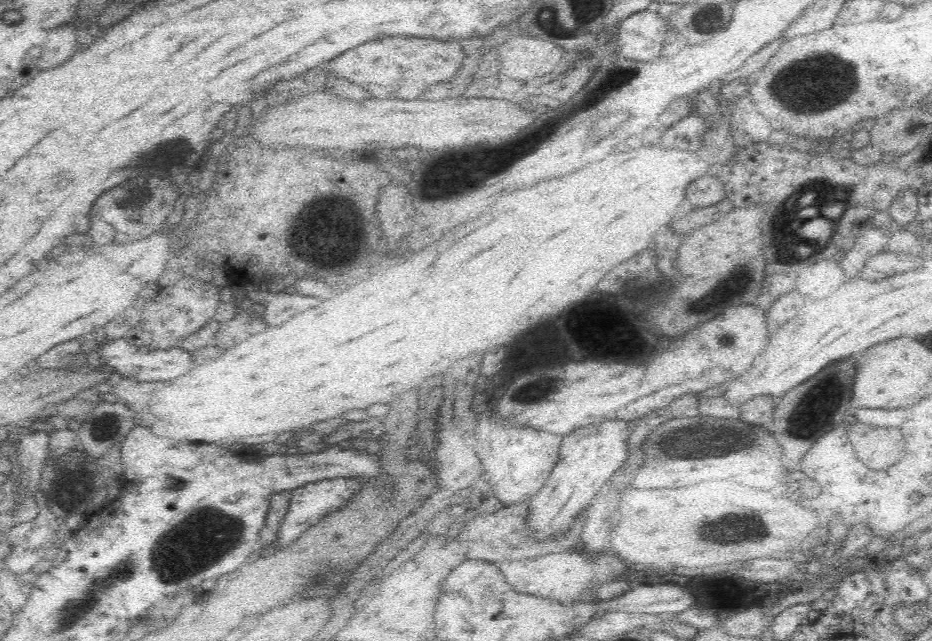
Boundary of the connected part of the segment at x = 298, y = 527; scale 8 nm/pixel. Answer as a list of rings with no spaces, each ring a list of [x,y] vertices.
[[[324,479],[308,483],[291,491],[291,503],[278,529],[277,546],[288,546],[301,534],[305,534],[311,526],[318,524],[326,514],[334,512],[344,506],[352,496],[361,488],[362,482],[355,479]]]

